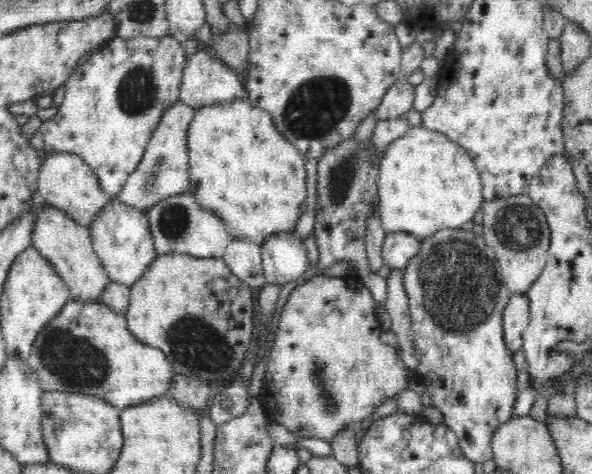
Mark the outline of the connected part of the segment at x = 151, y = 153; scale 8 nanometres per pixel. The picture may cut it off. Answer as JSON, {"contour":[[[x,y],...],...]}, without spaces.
{"contour":[[[178,100],[162,113],[161,122],[152,133],[146,146],[144,156],[132,176],[126,180],[116,200],[139,211],[148,210],[159,200],[180,193],[190,192],[189,186],[189,152],[187,147],[187,130],[196,109]]]}

